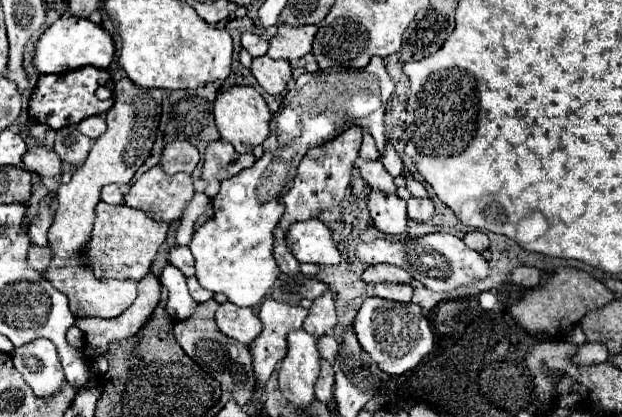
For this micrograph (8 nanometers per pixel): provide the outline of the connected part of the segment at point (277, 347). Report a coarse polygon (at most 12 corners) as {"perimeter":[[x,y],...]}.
{"perimeter":[[264,300],[264,330],[250,344],[262,386],[288,352],[286,334],[308,310]]}

